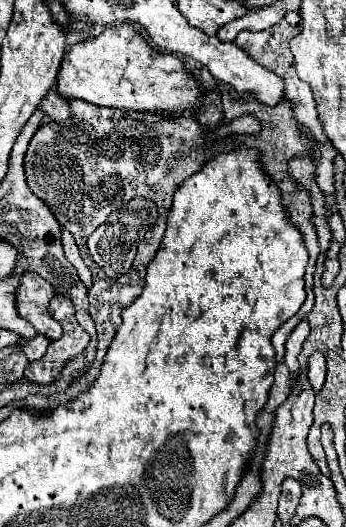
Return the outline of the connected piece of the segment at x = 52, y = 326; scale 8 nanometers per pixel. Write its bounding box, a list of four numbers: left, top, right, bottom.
[17,273,63,341]

